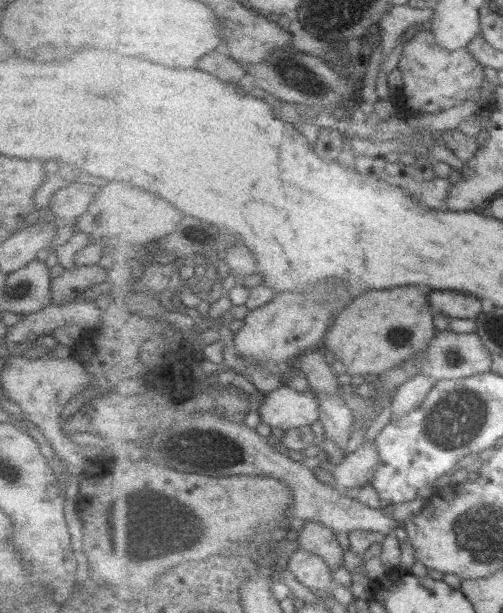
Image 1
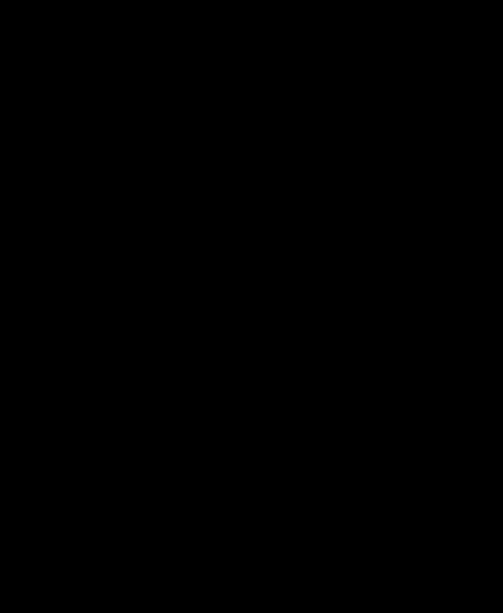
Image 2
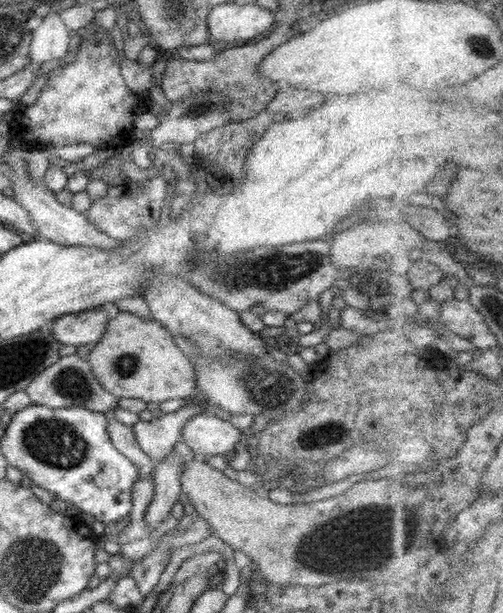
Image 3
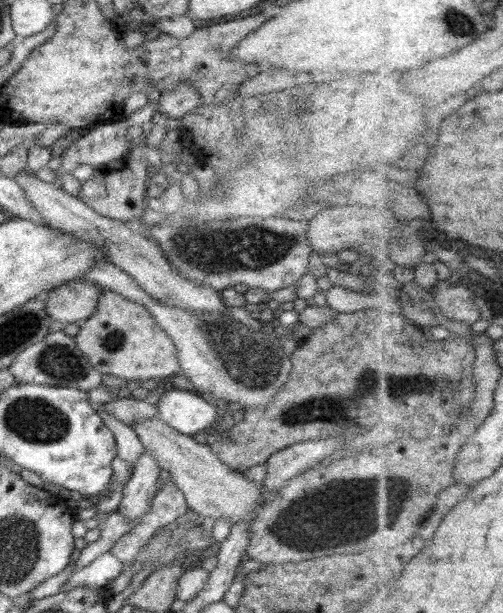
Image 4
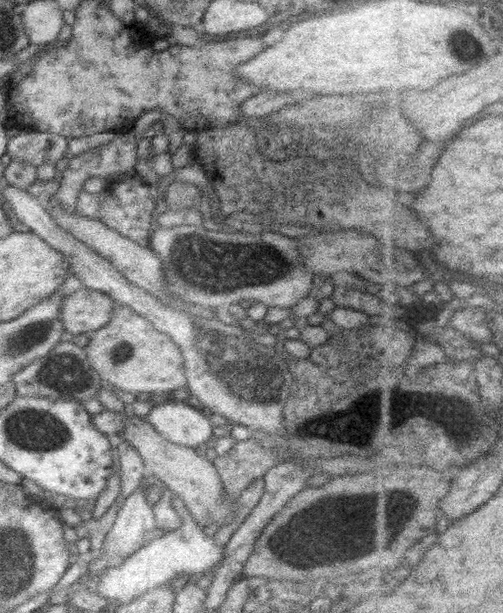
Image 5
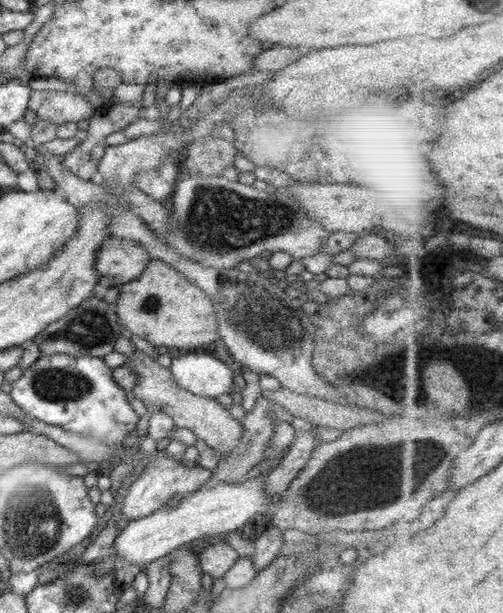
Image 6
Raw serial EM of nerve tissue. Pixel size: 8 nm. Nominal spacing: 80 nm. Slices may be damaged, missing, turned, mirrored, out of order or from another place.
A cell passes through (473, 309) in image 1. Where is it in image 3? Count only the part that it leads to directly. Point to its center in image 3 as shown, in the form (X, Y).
(86, 329)

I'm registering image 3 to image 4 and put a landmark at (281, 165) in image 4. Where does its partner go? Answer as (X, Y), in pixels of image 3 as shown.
(296, 189)

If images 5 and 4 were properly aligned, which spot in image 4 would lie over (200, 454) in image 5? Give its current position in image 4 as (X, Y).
(199, 440)

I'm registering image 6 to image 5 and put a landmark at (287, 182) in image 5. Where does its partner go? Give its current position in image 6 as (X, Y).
(311, 134)

